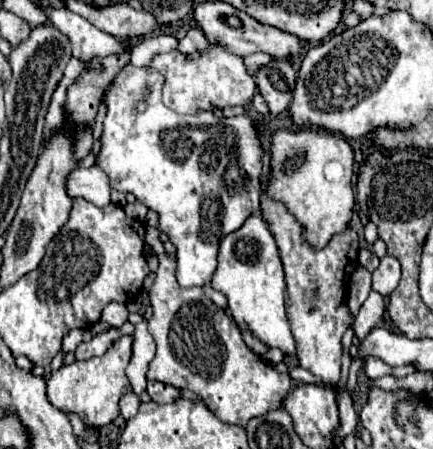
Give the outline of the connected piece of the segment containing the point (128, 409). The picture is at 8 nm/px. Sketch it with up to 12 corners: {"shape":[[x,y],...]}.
{"shape":[[134,392],[120,400],[120,414],[124,420],[138,412],[140,400]]}

